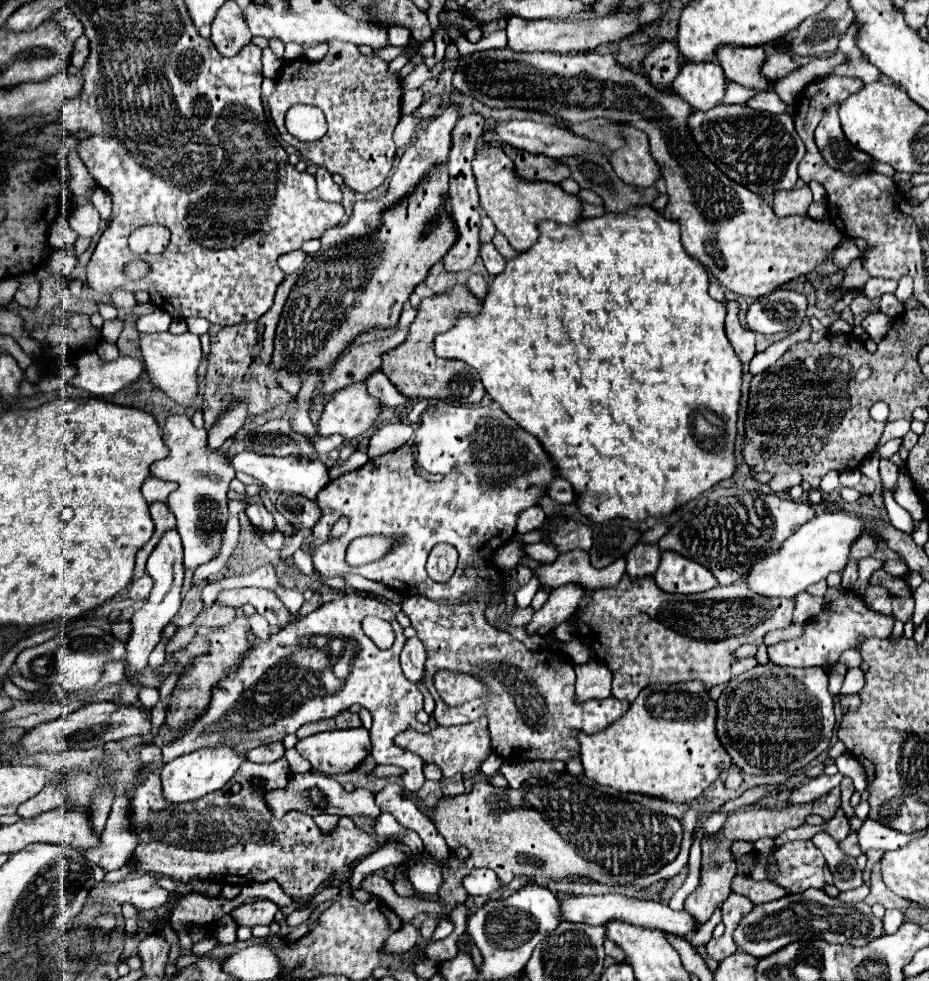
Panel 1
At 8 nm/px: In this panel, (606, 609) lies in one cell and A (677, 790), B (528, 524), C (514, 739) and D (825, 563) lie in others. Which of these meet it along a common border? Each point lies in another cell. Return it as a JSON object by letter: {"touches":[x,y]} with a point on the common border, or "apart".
{"A":{"touches":[671,682]},"B":"apart","C":{"touches":[619,699]},"D":{"touches":[763,595]}}

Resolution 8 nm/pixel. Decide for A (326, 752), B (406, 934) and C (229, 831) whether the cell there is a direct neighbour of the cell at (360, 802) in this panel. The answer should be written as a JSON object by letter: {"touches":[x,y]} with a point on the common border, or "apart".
{"A":{"touches":[322,773]},"B":"apart","C":{"touches":[285,813]}}

